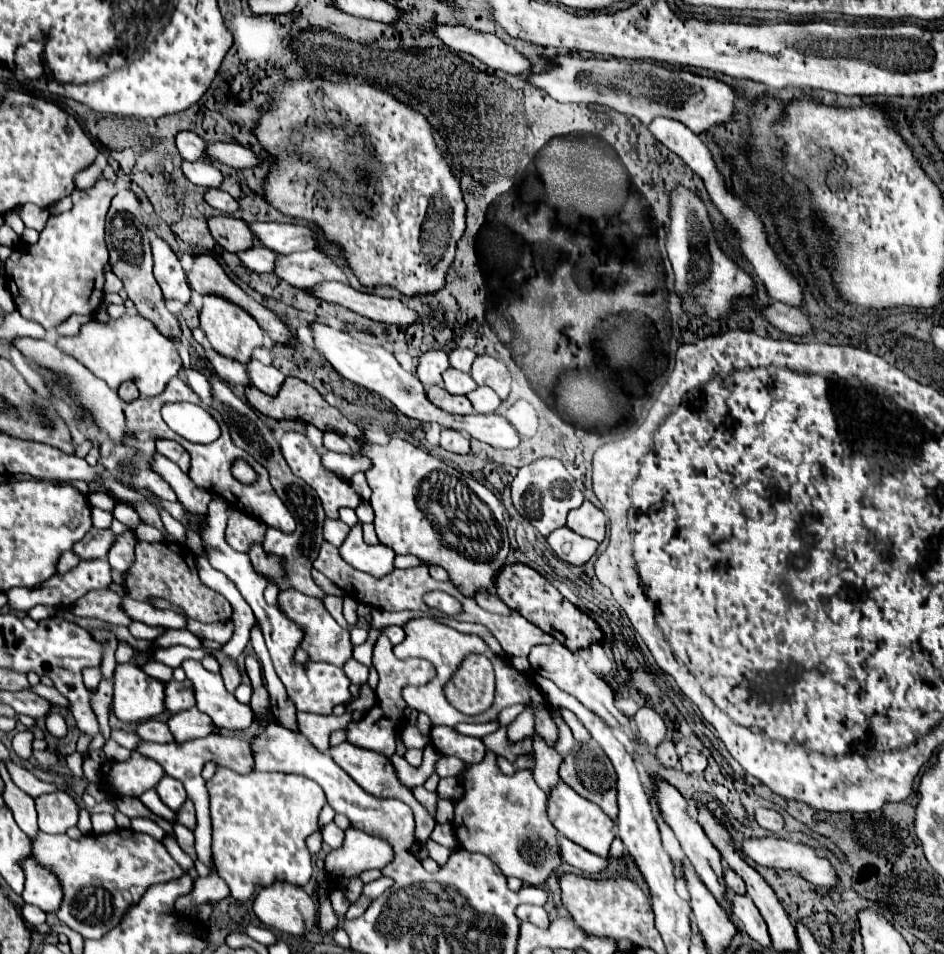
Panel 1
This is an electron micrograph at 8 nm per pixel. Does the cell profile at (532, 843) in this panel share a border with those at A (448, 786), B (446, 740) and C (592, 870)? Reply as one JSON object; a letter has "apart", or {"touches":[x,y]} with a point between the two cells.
{"A":{"touches":[462,790]},"B":{"touches":[480,761]},"C":{"touches":[558,849]}}

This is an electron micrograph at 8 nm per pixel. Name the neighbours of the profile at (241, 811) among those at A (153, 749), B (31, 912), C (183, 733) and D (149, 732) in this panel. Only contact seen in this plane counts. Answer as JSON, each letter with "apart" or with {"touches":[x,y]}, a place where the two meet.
{"A":{"touches":[210,824]},"B":"apart","C":"apart","D":"apart"}

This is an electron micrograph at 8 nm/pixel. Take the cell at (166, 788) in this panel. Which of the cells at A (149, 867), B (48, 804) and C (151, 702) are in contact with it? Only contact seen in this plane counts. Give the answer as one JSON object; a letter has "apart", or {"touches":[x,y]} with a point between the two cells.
{"A":"apart","B":"apart","C":"apart"}

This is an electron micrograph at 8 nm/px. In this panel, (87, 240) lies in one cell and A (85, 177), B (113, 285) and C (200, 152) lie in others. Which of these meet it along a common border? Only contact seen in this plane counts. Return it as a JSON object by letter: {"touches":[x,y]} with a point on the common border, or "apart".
{"A":{"touches":[91,186]},"B":{"touches":[103,283]},"C":"apart"}

